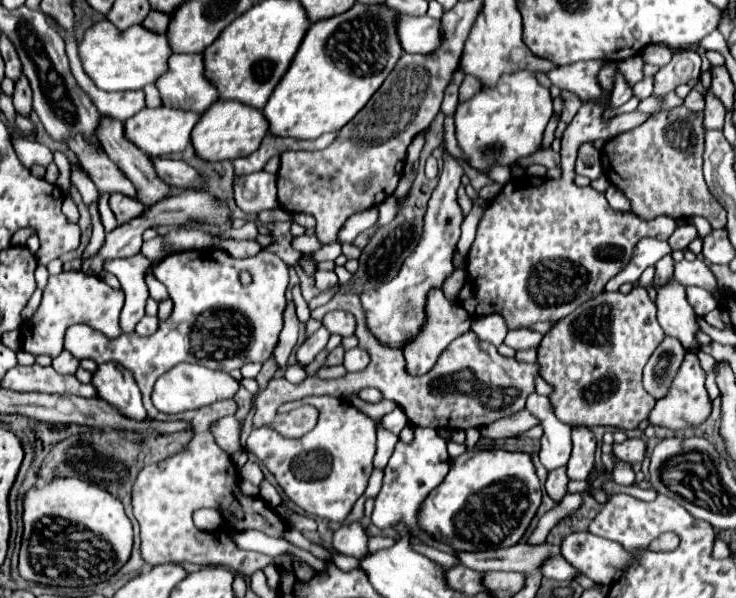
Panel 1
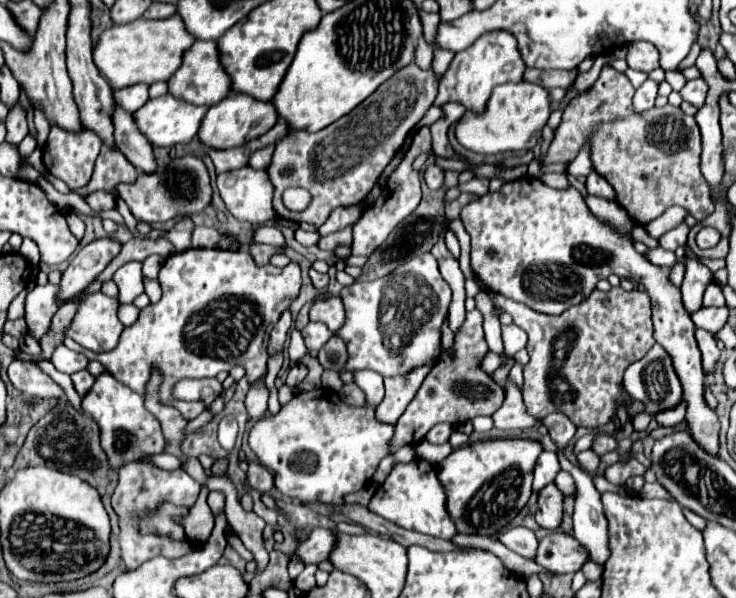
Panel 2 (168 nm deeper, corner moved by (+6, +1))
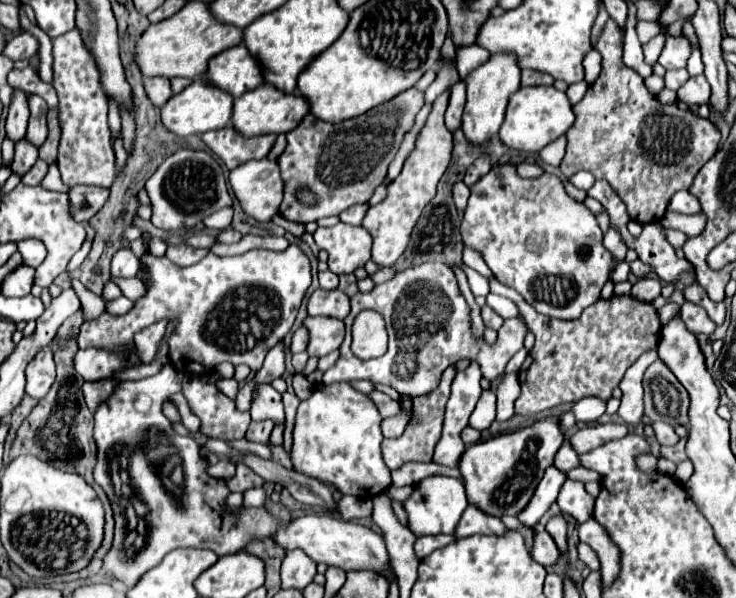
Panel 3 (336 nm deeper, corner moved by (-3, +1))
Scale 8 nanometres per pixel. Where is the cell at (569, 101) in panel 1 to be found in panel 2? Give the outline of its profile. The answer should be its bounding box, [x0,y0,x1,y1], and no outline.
[544,65,714,225]

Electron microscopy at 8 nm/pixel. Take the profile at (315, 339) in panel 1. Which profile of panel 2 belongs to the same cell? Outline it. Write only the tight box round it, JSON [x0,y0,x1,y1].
[302,323,332,351]

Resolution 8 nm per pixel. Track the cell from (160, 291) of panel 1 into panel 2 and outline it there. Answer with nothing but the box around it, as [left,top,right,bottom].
[144,255,160,279]

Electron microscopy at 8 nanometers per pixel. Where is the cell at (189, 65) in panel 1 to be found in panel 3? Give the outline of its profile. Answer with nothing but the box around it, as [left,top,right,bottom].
[205,45,265,97]

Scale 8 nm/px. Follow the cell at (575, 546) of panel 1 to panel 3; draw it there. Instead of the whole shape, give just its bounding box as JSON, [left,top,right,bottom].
[531,531,559,567]

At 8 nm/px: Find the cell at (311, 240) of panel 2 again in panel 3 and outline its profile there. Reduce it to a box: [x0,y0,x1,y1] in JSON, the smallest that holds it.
[313,223,371,275]

